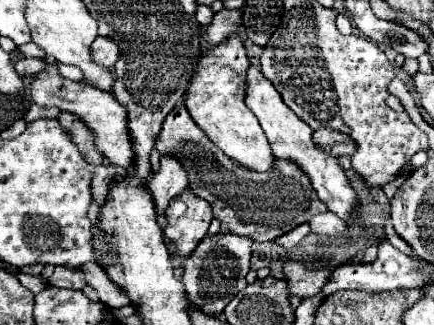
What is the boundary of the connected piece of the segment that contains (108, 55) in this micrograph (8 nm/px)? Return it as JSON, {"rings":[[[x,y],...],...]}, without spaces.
{"rings":[[[97,37],[91,45],[93,59],[105,67],[113,67],[119,59],[119,45],[109,37]]]}

